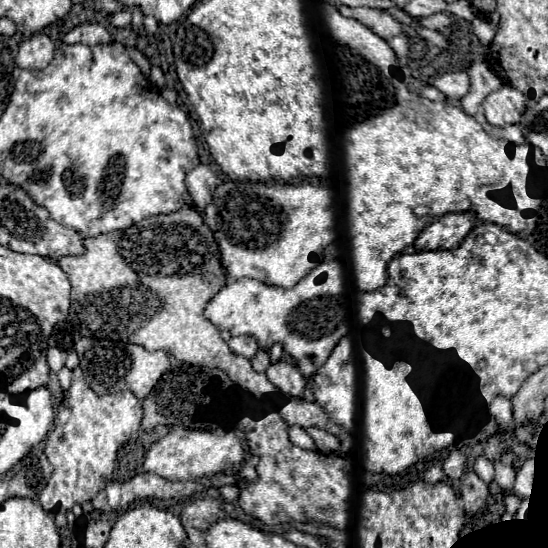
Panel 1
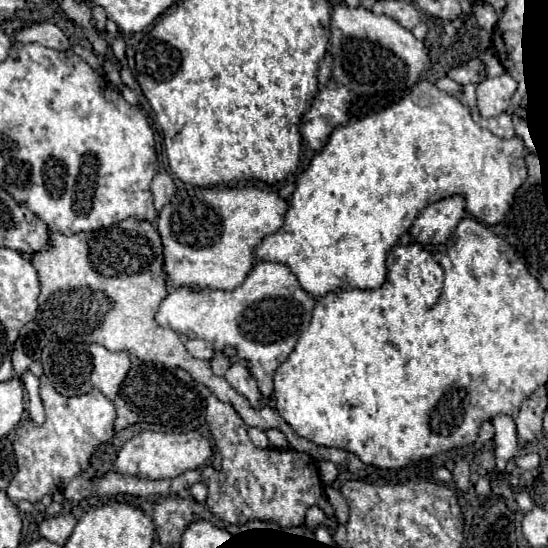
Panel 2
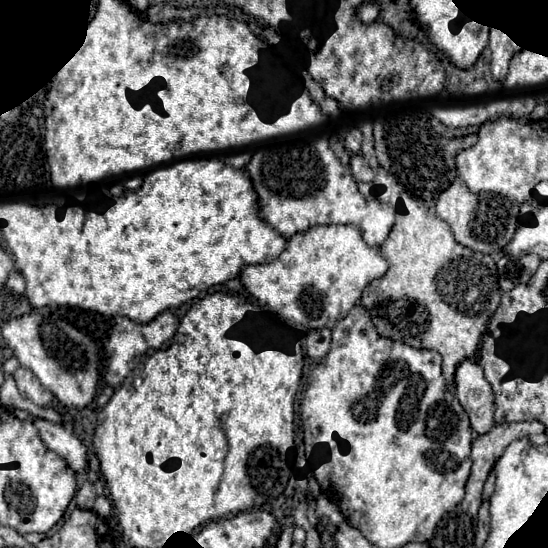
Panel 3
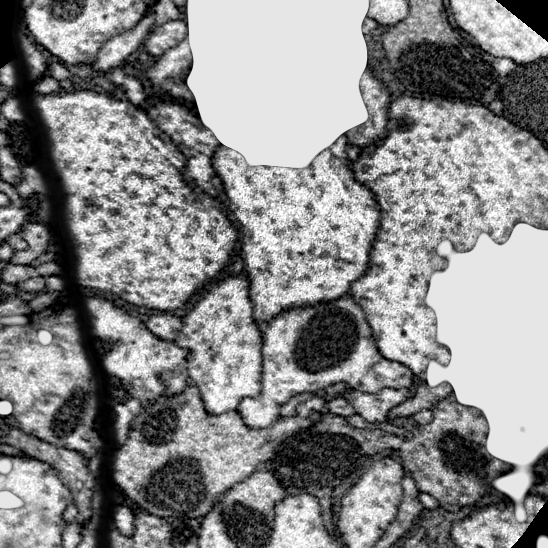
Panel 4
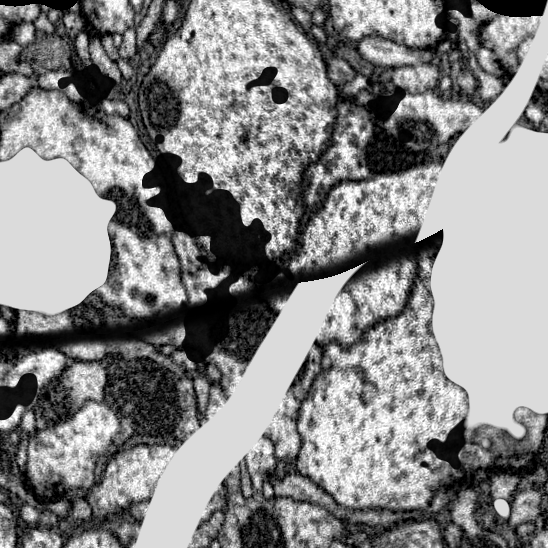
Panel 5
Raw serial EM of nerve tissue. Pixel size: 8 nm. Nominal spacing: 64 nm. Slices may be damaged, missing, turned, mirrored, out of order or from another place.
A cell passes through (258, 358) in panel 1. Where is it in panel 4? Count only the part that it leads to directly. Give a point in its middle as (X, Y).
(338, 405)

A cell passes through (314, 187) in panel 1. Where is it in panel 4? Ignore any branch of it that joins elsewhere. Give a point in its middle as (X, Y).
(225, 360)

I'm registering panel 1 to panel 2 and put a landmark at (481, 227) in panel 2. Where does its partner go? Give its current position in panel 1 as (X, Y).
(503, 229)

